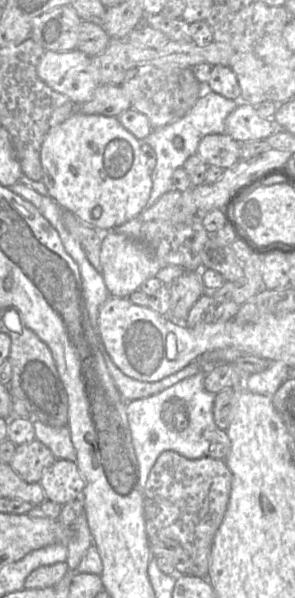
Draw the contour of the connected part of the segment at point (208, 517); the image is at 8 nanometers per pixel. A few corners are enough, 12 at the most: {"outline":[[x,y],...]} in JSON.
{"outline":[[161,453],[143,490],[146,533],[177,541],[207,578],[227,510],[225,460]]}

